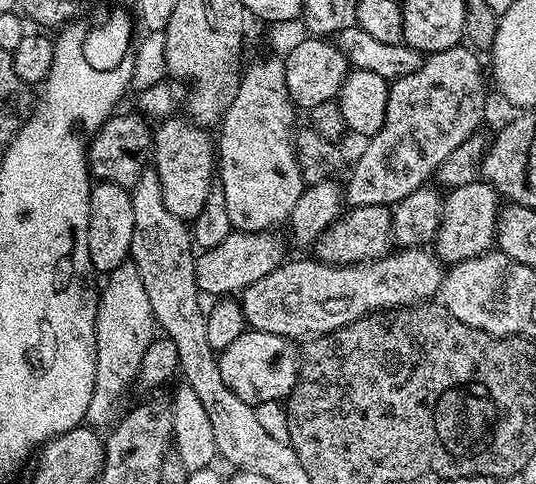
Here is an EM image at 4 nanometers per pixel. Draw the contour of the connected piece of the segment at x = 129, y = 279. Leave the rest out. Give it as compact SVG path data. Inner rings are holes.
M131 262L123 263L108 273L106 280L109 281L105 288L103 284L97 301L95 390L91 394L91 406L87 406L85 415L85 420L93 426L109 426L118 419L122 411L121 399L124 398L129 383L138 379L143 354L147 354L147 346L151 346L155 338L151 302L147 299L147 290L143 290L143 281L139 279L137 267Z

